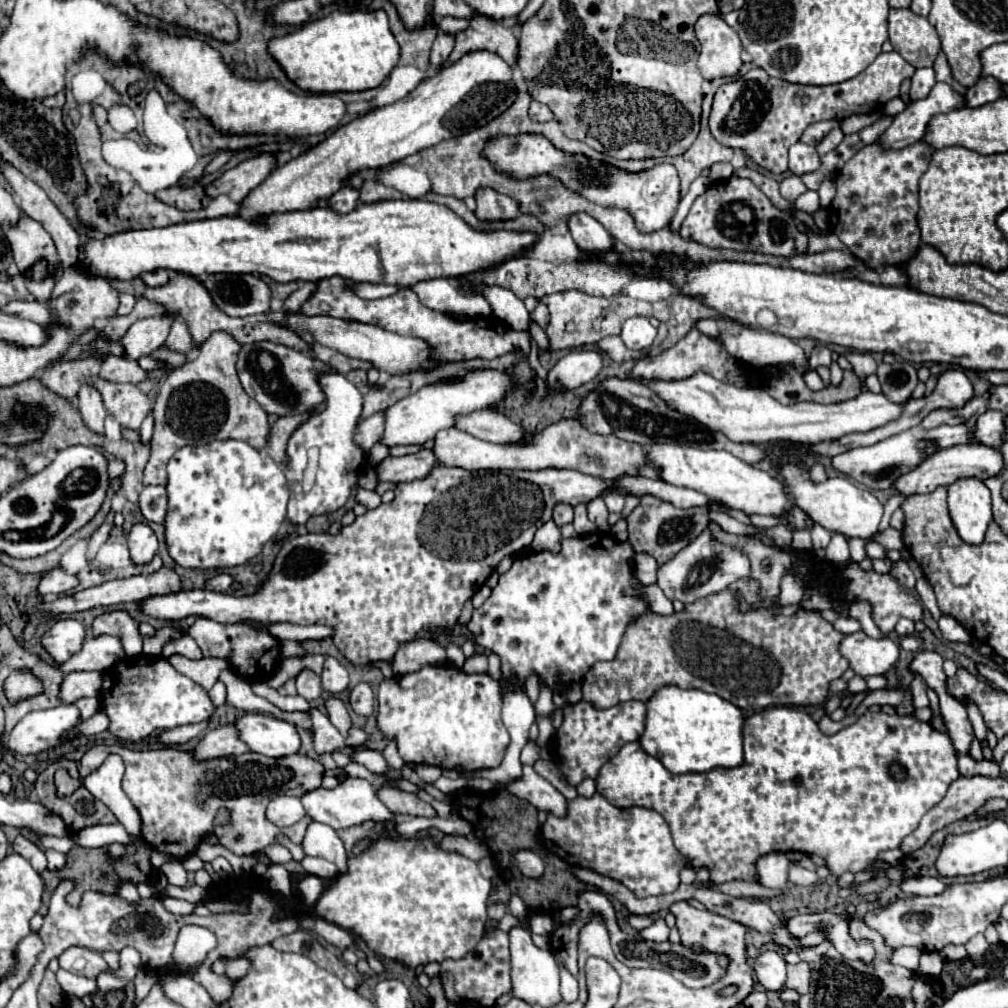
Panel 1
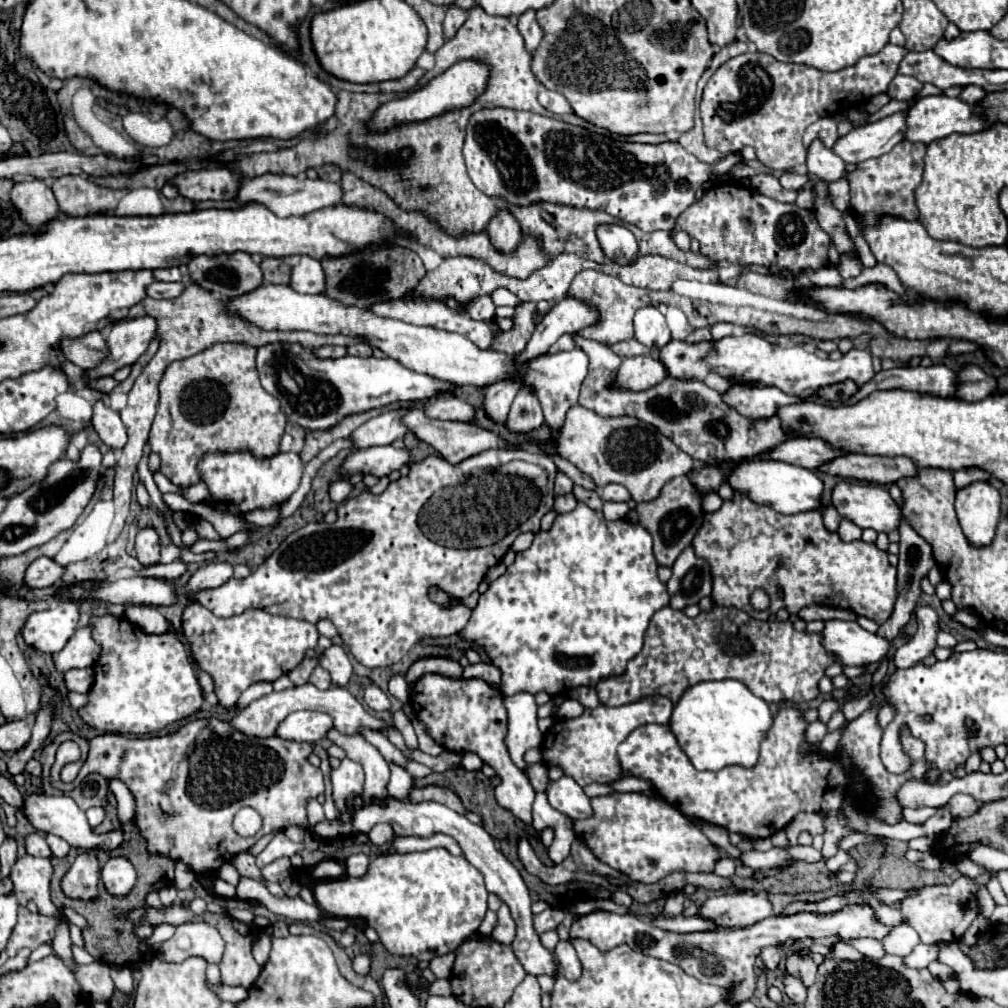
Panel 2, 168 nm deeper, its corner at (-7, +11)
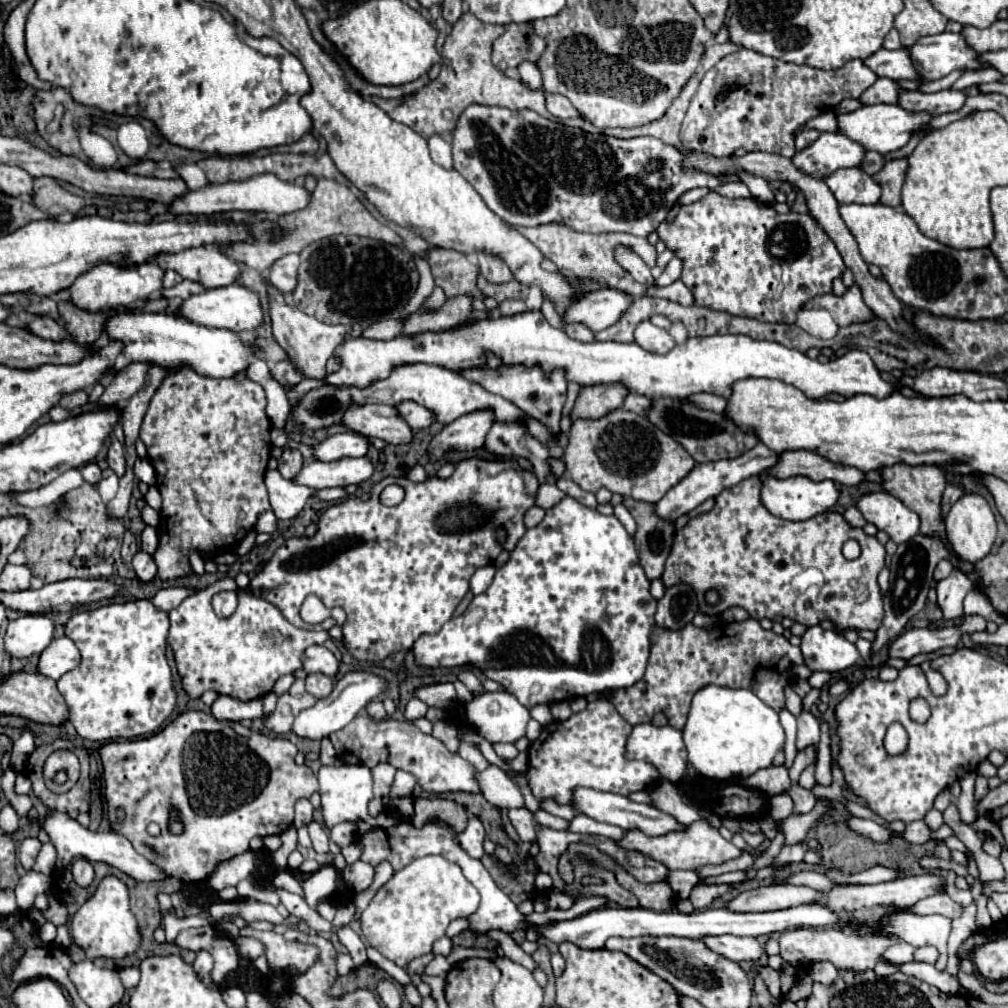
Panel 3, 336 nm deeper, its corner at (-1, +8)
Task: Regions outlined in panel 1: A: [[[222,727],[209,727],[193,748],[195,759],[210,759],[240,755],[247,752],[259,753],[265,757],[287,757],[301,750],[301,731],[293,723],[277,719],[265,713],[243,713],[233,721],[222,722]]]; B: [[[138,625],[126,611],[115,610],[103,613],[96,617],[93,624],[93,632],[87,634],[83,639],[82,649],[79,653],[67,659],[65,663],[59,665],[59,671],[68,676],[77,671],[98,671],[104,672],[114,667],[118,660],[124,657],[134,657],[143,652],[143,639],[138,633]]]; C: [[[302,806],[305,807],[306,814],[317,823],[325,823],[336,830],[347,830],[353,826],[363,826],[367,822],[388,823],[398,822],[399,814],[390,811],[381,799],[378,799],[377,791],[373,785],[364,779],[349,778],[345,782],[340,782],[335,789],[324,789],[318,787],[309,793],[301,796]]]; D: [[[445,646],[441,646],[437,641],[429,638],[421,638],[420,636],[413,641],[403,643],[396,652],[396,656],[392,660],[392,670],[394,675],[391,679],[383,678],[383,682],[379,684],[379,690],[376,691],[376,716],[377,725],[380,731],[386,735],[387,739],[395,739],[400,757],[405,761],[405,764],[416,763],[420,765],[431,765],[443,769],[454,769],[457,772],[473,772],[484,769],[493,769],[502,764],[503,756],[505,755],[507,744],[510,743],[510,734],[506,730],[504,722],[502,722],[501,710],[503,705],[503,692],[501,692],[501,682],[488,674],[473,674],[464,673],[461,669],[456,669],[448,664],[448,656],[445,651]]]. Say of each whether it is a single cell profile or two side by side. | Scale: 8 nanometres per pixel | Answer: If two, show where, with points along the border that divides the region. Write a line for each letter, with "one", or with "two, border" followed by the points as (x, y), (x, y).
A: two, border (232, 721), (238, 735), (249, 751)
B: two, border (91, 633), (104, 633), (115, 637), (121, 643), (122, 649), (127, 655)
C: one
D: two, border (447, 663), (443, 666), (426, 664), (413, 672), (394, 676)

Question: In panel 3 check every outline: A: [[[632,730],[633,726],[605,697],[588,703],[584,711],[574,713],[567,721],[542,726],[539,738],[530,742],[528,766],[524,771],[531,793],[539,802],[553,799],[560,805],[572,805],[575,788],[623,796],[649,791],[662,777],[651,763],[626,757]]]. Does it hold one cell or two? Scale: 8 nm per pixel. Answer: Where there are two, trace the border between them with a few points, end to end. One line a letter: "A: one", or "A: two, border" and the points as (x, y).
A: one

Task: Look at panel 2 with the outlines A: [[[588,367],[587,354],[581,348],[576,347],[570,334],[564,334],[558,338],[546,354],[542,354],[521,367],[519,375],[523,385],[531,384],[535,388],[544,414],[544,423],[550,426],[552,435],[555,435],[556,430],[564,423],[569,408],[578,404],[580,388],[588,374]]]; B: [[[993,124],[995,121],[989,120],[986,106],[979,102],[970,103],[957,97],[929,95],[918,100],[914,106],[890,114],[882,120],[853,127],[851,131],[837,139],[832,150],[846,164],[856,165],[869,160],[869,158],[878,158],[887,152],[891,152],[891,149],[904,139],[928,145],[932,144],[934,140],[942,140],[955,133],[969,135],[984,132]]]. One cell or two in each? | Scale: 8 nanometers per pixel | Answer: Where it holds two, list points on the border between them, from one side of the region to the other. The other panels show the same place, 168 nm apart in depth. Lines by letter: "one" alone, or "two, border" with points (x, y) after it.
A: two, border (575, 347), (560, 351), (546, 354)
B: two, border (908, 109), (906, 124), (905, 138)

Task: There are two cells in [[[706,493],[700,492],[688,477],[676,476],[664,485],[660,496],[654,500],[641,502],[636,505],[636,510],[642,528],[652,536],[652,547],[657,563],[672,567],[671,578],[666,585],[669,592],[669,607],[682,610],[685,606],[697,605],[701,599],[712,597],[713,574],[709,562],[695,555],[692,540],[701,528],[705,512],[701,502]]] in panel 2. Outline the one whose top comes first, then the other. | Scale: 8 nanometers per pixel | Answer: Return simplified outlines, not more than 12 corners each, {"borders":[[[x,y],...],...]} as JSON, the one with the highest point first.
{"borders":[[[676,476],[636,505],[658,564],[692,545],[706,493]],[[692,545],[666,583],[669,607],[682,610],[712,597],[709,562]]]}

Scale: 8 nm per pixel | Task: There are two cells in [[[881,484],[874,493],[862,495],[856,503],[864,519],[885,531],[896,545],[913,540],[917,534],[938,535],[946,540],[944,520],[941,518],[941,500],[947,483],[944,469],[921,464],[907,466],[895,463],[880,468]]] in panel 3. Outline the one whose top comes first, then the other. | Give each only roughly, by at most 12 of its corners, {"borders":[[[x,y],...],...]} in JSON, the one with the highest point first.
{"borders":[[[900,462],[879,487],[920,515],[920,534],[946,540],[945,470]],[[881,488],[856,507],[897,546],[920,534],[920,515]]]}

